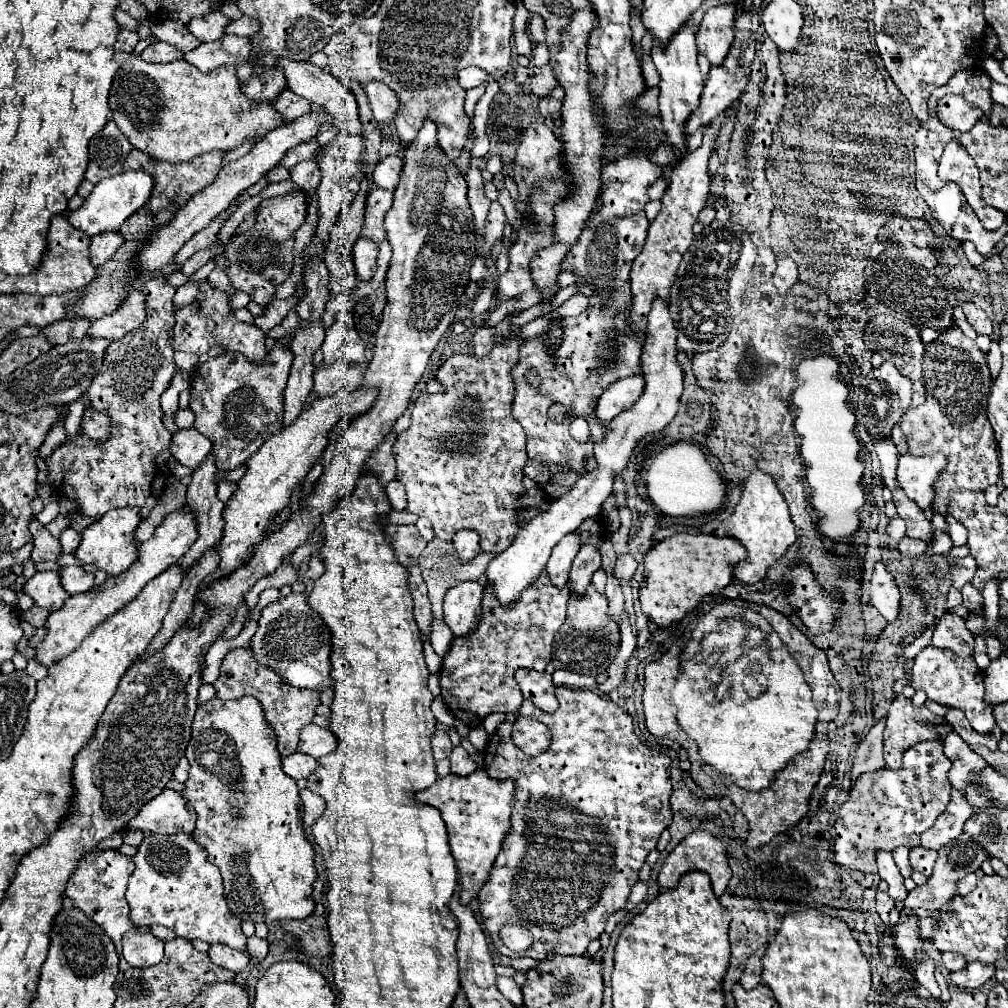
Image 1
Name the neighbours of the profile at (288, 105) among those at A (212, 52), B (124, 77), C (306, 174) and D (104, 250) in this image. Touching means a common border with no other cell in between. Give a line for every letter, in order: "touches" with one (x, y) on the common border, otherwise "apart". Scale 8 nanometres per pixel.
A: apart
B: touches (278, 112)
C: apart
D: apart

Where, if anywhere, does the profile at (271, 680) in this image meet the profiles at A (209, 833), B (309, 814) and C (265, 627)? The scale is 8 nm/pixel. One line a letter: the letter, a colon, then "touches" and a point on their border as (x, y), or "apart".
A: touches (264, 715)
B: apart
C: touches (278, 674)

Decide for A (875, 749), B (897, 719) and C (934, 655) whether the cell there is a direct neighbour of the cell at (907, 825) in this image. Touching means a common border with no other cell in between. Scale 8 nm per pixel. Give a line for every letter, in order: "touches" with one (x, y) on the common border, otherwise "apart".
A: touches (867, 772)
B: touches (911, 746)
C: apart

